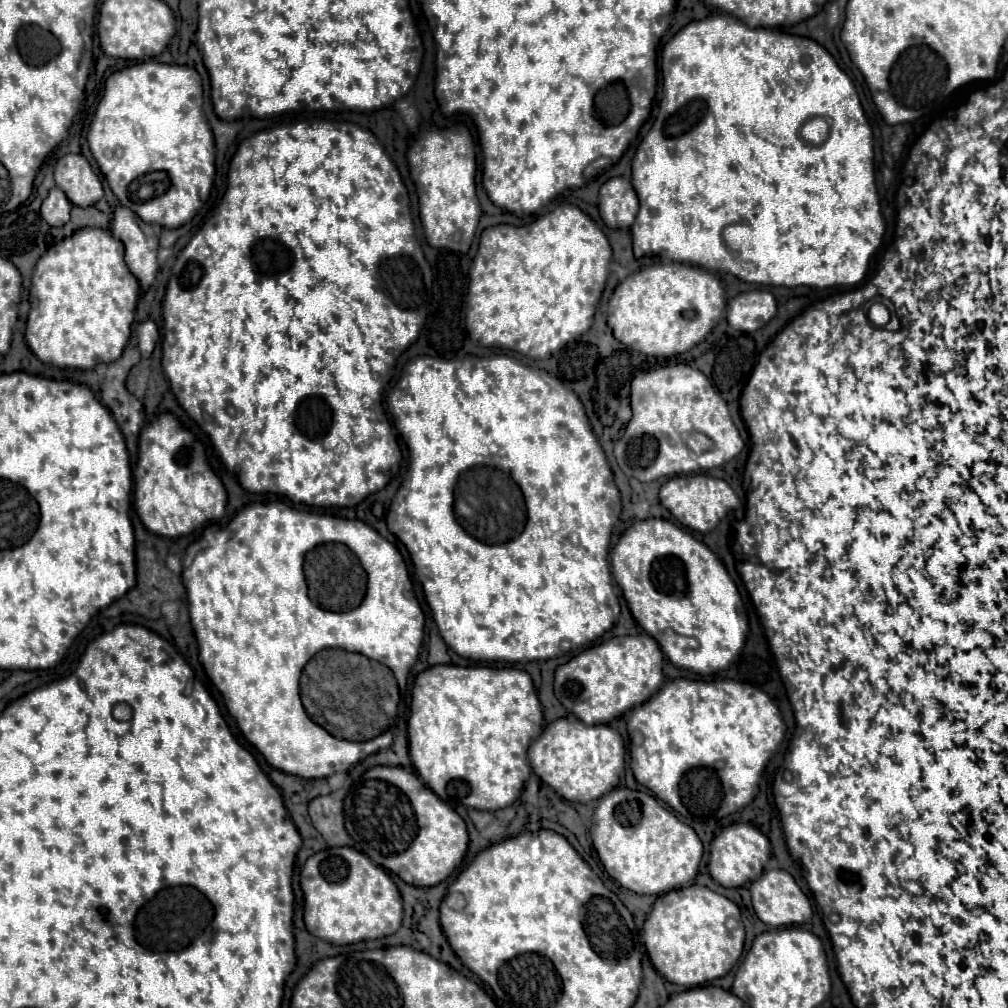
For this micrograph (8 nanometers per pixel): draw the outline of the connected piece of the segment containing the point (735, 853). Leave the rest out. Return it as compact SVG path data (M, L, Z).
M742 822L730 824L722 832L718 832L710 844L708 872L718 884L722 884L726 888L746 886L764 872L764 866L770 856L770 842L758 828L754 828L752 824L742 824Z

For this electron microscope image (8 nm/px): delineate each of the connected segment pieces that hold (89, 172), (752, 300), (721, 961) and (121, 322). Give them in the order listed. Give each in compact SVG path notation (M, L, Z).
M66 154L54 170L56 186L66 192L66 198L80 208L96 204L102 196L102 184L90 162L82 154Z
M750 290L738 294L728 304L728 326L738 332L754 332L766 326L776 314L776 300L766 290Z
M694 884L694 886L686 886L680 890L662 894L654 902L650 916L644 922L644 942L646 942L646 952L648 952L654 968L668 982L694 988L694 986L702 986L704 982L722 978L732 970L732 966L738 962L738 958L744 950L744 926L740 920L740 910L734 902L712 892L706 886Z
M82 228L70 238L54 244L34 268L30 286L32 310L26 322L26 344L42 362L58 368L92 370L98 362L114 362L122 356L122 350L130 338L138 296L140 284L124 262L122 242L108 230Z

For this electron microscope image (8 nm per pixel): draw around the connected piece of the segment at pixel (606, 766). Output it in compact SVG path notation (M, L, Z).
M560 718L546 726L546 730L540 734L538 740L530 744L527 751L529 764L536 776L548 784L558 796L570 800L570 802L592 802L606 792L610 792L618 785L620 772L624 770L624 742L622 736L612 730L610 726L586 726L576 718Z

